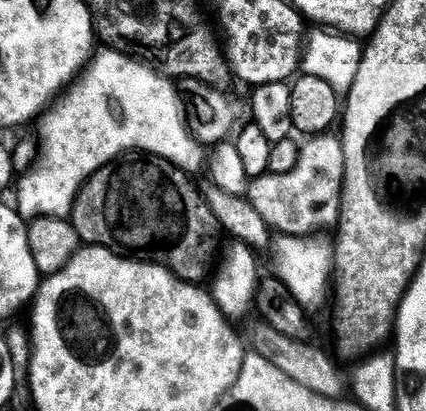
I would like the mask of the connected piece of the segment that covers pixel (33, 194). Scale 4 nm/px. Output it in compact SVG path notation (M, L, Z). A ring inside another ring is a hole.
M99 50L70 84L65 94L41 116L38 125L37 160L16 183L16 210L27 221L43 217L67 218L74 210L74 203L78 200L82 186L100 168L106 167L127 153L145 153L151 157L166 159L187 173L195 173L194 171L202 167L204 147L190 134L190 129L186 126L184 104L177 86L165 75L159 75L154 68L138 62L129 55L122 55L119 51Z

